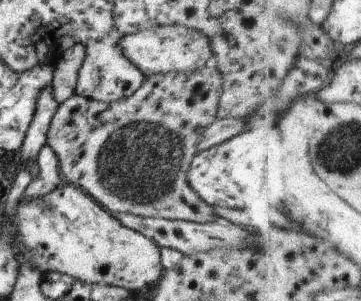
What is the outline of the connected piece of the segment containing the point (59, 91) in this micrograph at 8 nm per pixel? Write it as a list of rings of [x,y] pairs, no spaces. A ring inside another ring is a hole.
[[[64,36],[58,48],[62,54],[51,84],[52,96],[61,103],[76,94],[78,70],[84,62],[86,53],[81,43],[72,36]]]

